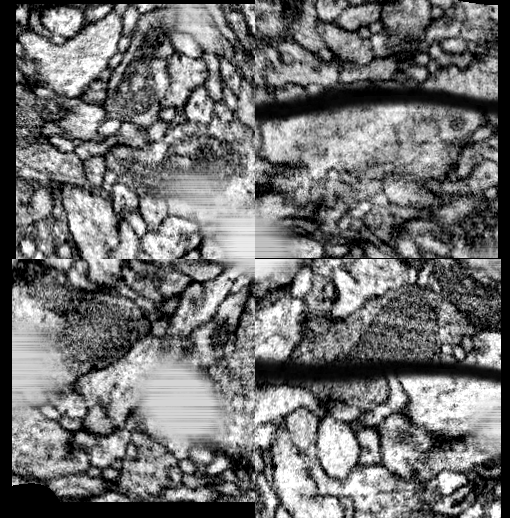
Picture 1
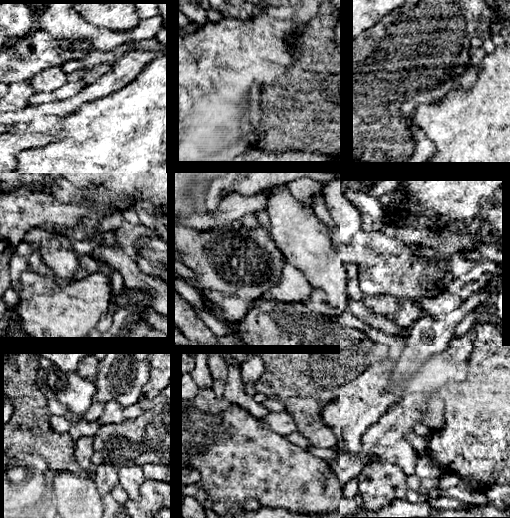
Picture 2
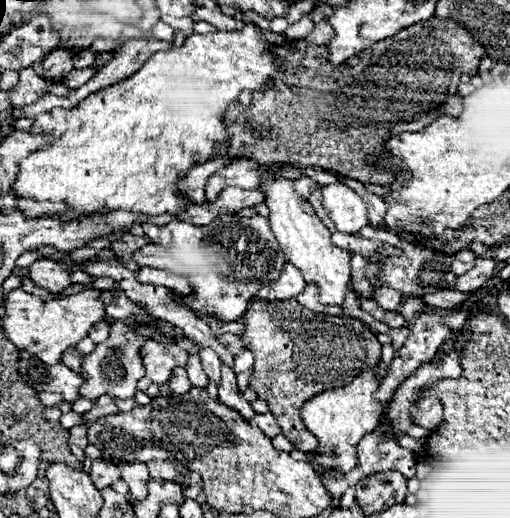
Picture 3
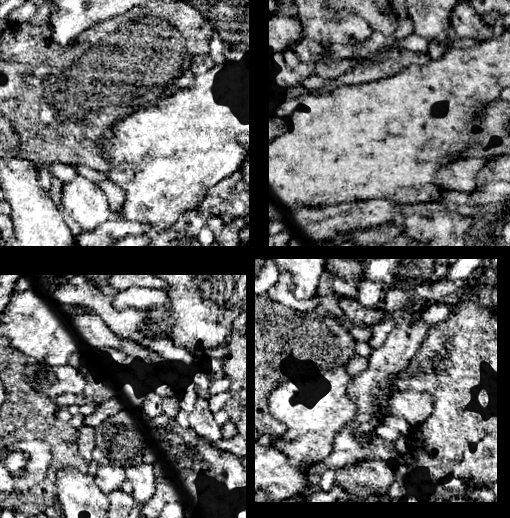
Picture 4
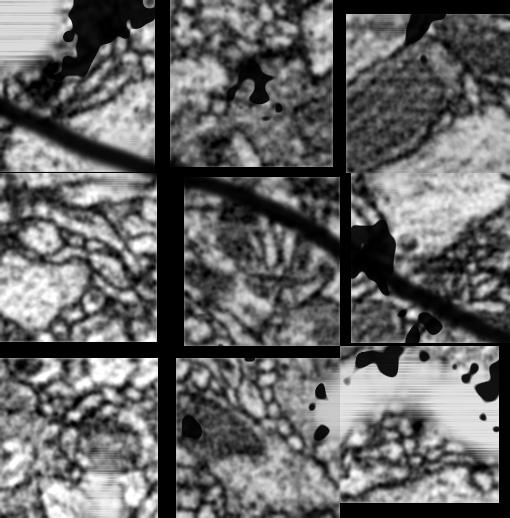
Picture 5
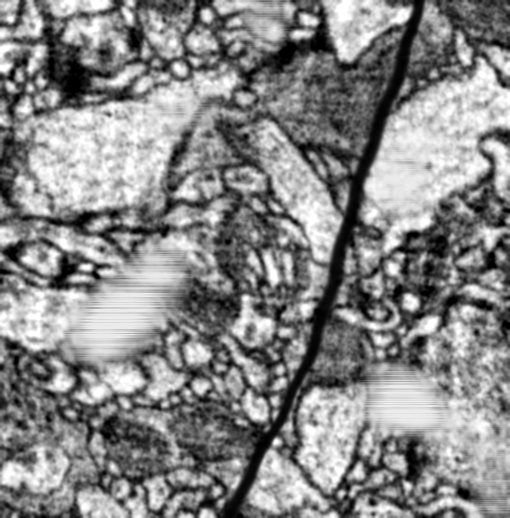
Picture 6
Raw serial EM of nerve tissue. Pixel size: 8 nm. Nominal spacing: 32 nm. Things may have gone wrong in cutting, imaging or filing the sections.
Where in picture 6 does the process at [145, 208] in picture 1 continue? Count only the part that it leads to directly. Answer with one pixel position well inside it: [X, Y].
[158, 489]

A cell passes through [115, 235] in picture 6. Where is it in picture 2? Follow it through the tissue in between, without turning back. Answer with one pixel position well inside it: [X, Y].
[126, 238]

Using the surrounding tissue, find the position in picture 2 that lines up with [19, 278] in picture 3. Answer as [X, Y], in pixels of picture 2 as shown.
[26, 257]

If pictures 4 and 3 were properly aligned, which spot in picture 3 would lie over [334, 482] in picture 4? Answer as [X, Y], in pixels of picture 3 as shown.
[354, 498]

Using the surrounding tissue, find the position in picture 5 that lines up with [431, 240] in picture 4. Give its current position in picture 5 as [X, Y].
[189, 229]

